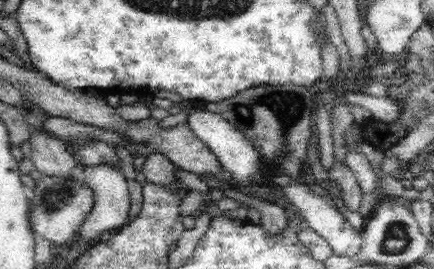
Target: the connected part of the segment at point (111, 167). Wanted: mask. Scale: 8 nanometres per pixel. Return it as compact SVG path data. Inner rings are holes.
M110 162L88 166L84 168L84 180L93 192L93 207L80 227L80 238L92 240L96 236L106 236L106 230L117 230L127 224L130 210L130 192L128 191L128 180L124 175L122 163Z

